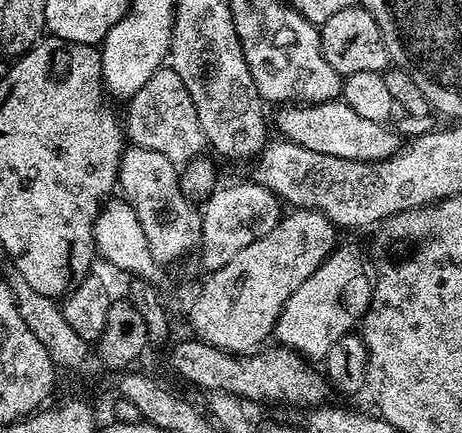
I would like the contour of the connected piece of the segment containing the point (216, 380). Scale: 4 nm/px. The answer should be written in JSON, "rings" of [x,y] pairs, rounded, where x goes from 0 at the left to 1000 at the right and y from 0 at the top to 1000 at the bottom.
{"rings":[[[431,781],[416,783],[383,792],[370,813],[366,836],[392,871],[426,891],[431,901],[474,898],[491,903],[494,910],[513,912],[532,928],[584,924],[591,933],[636,933],[643,942],[660,942],[658,947],[675,947],[710,926],[703,924],[710,919],[712,905],[716,908],[716,889],[710,875],[688,852],[686,861],[675,850],[680,843],[652,815],[636,813],[632,804],[610,799],[593,799],[595,804],[567,801],[545,818],[506,818],[448,794]]]}

